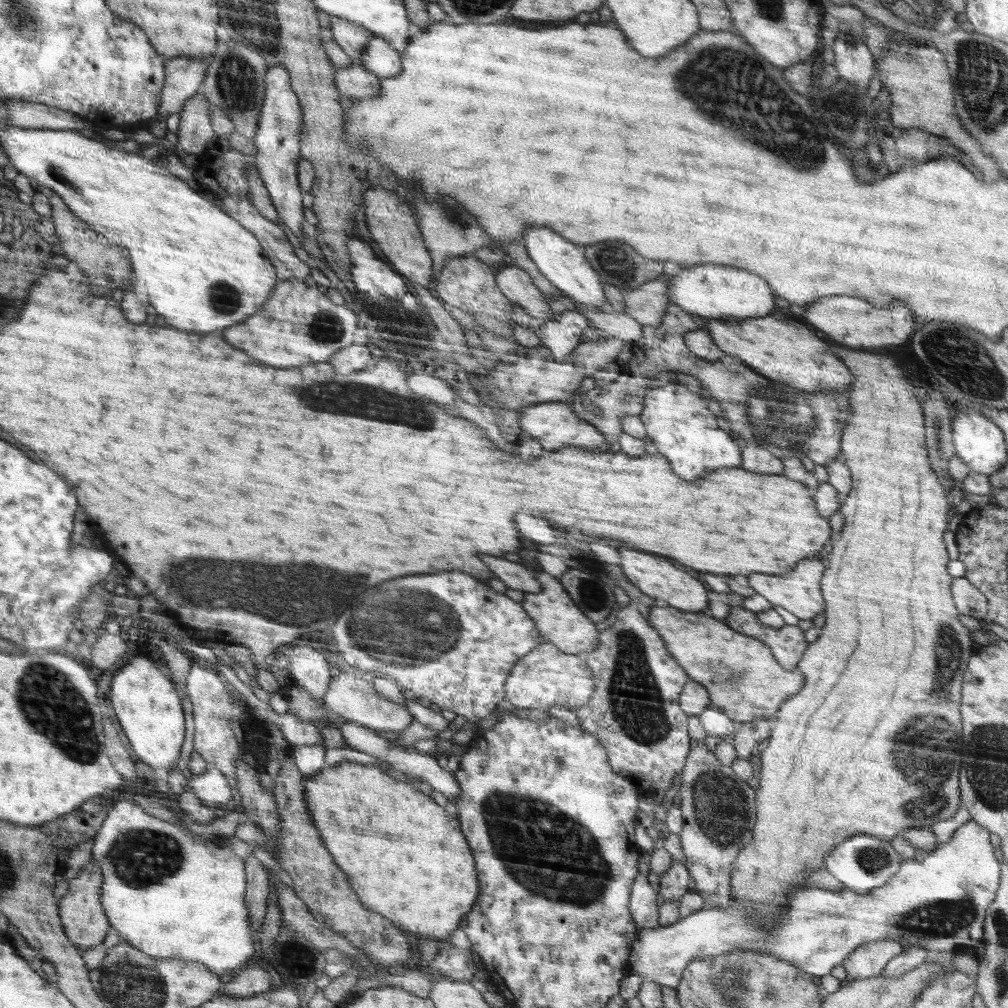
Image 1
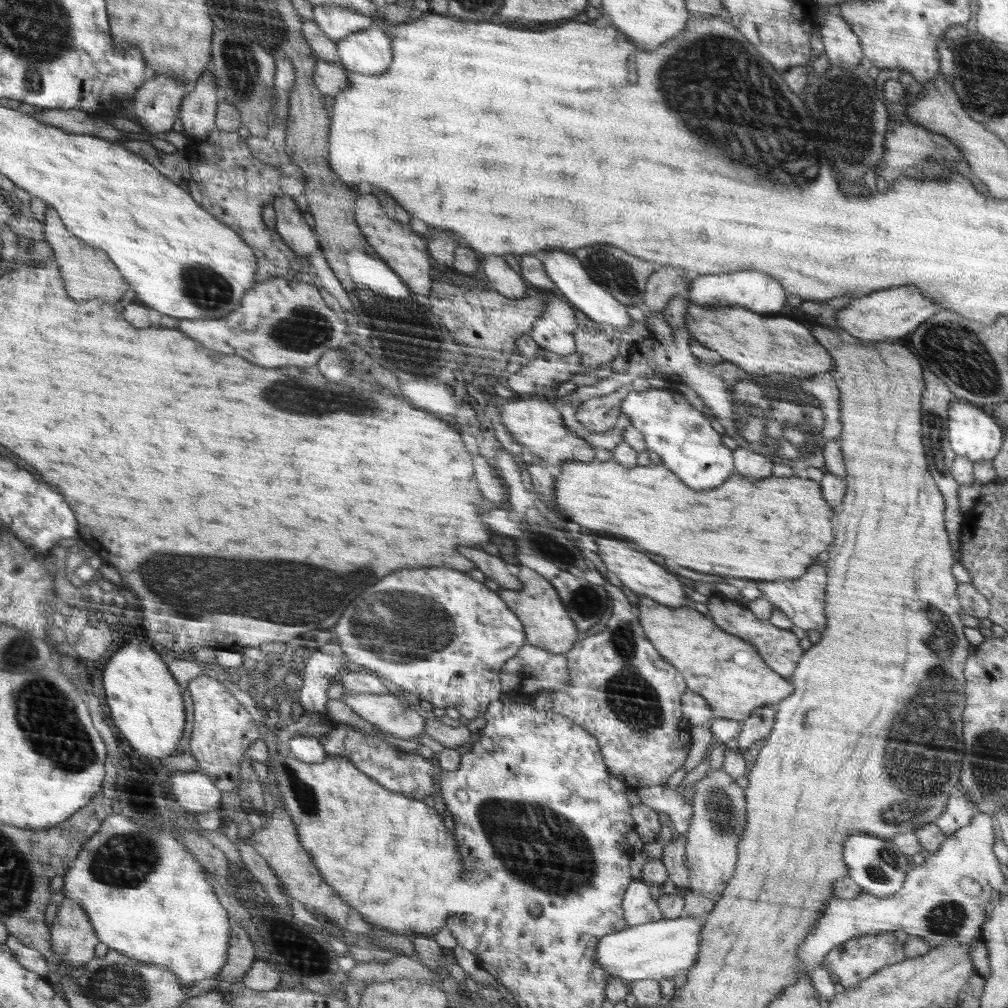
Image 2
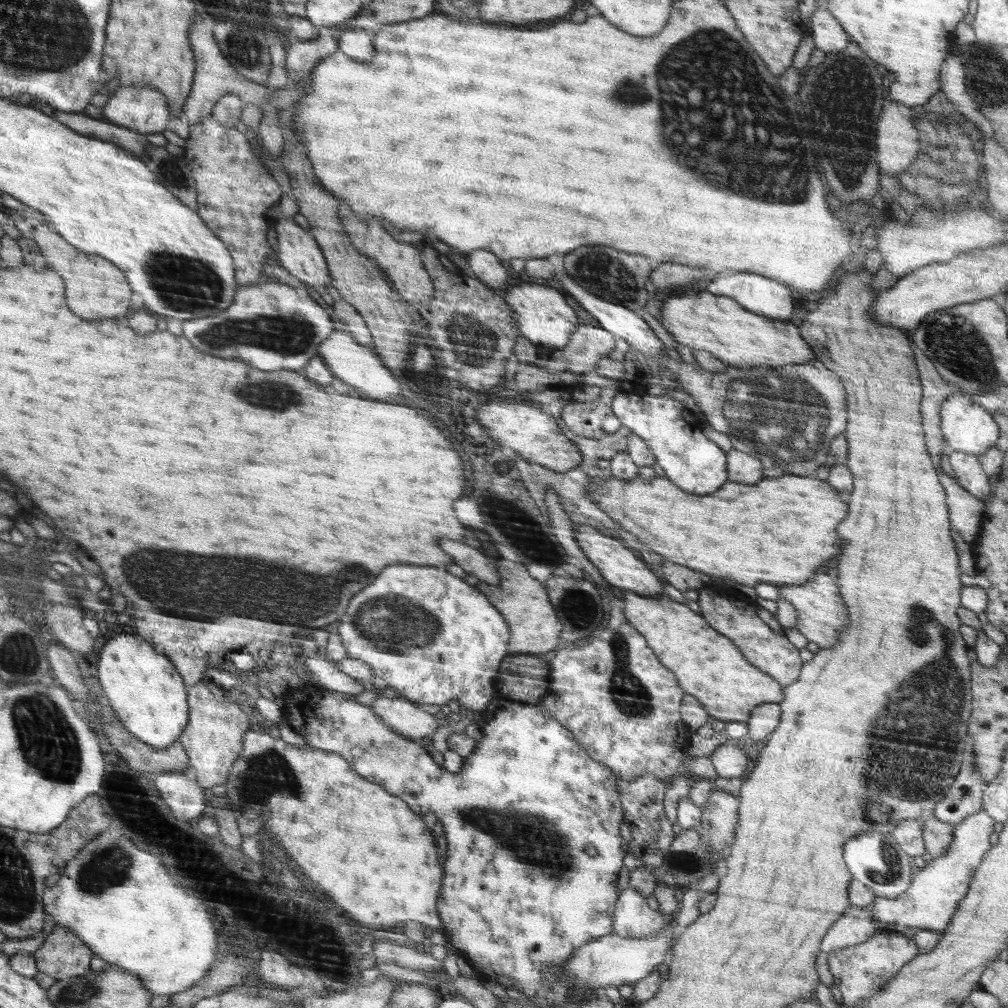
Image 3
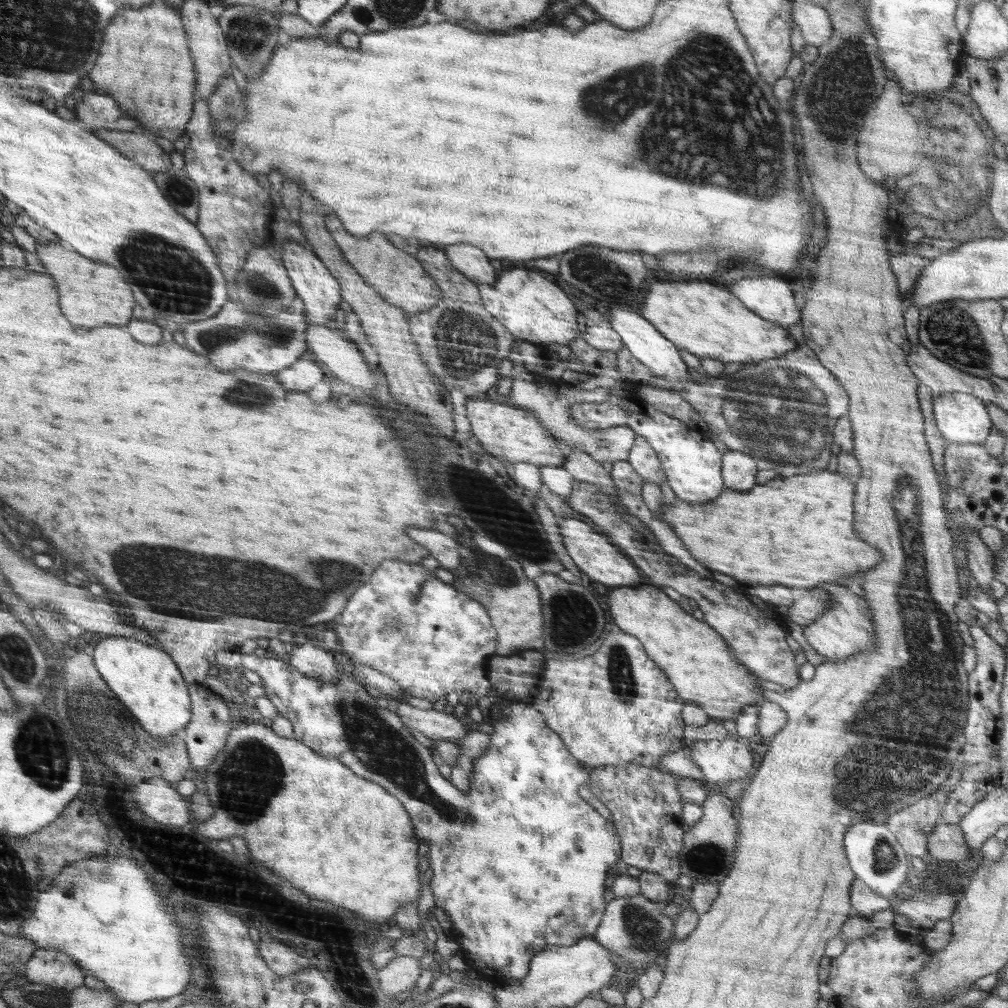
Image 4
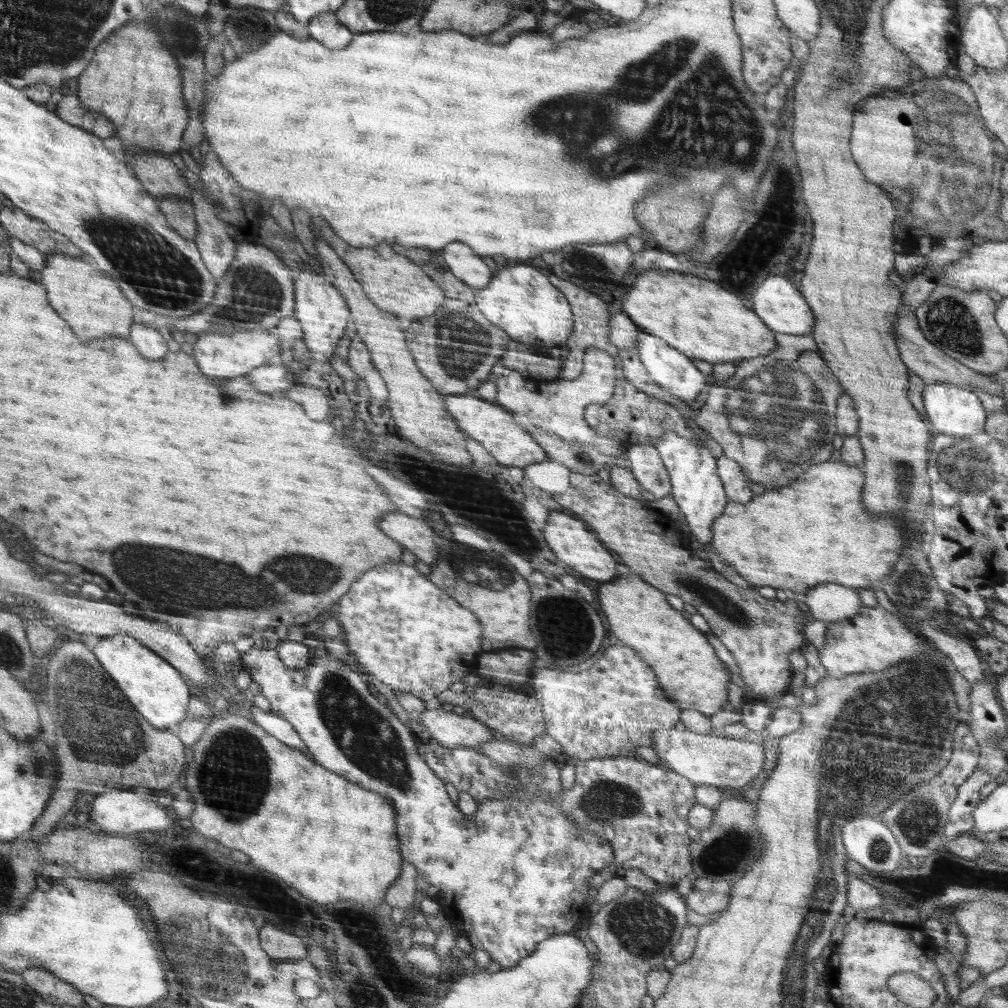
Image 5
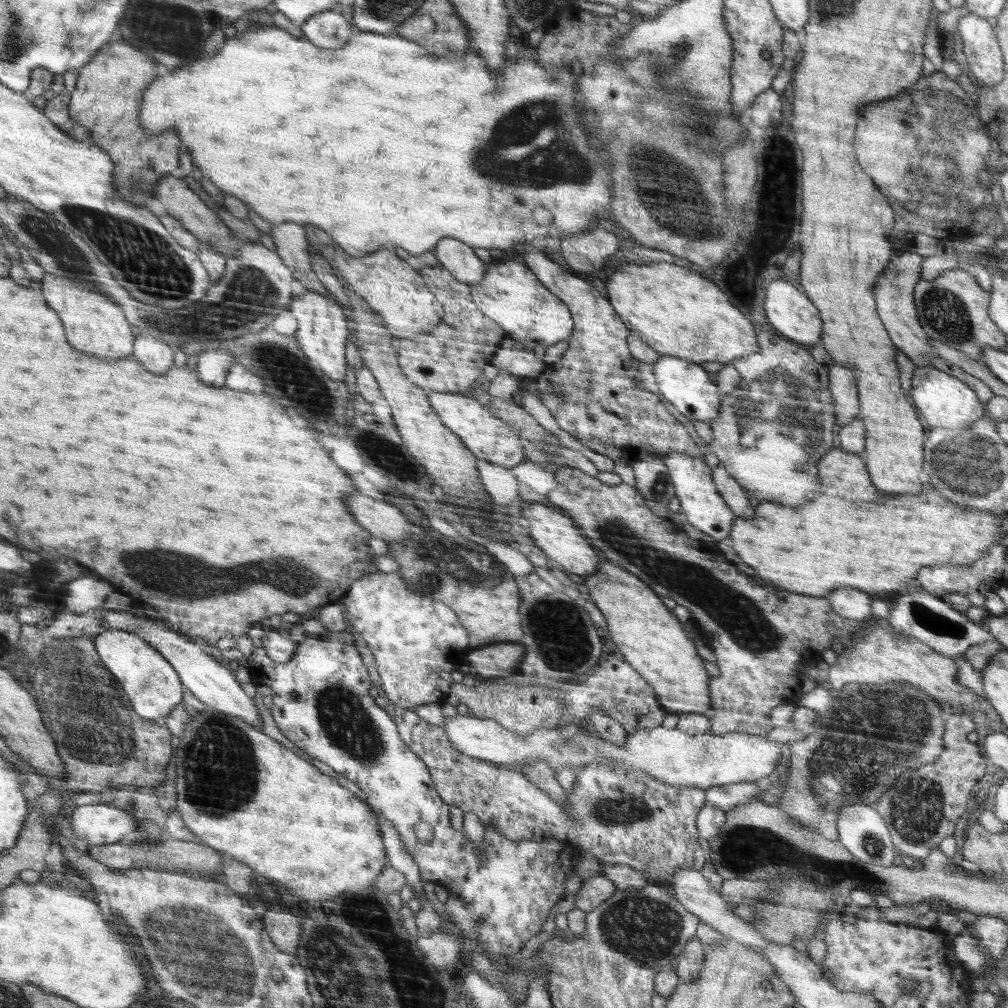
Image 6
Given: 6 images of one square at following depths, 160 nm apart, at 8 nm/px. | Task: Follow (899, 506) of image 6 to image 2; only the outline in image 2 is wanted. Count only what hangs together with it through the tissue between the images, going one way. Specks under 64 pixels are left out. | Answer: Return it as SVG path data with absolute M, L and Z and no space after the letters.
M612 459L609 462L566 461L560 465L562 474L556 478L556 506L566 518L590 530L610 532L632 542L640 548L672 558L676 564L710 574L750 578L750 580L786 580L800 578L814 558L832 544L830 518L836 509L822 498L820 482L808 479L805 474L778 478L770 475L766 480L748 482L734 474L730 482L710 490L694 492L678 480L664 465L622 467Z

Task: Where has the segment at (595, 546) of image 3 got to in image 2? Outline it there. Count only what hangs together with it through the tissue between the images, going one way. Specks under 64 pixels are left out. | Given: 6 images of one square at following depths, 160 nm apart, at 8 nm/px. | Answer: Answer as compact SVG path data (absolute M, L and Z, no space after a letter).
M598 538L598 540L596 540L596 546L598 546L600 560L604 562L604 566L606 566L608 571L614 572L618 580L620 580L626 588L639 594L639 596L654 599L664 606L695 608L688 604L686 592L684 592L684 584L682 584L674 574L666 572L662 566L658 566L656 562L652 562L652 560L646 558L644 554L628 548L626 542L620 542L620 540L614 540L614 538Z

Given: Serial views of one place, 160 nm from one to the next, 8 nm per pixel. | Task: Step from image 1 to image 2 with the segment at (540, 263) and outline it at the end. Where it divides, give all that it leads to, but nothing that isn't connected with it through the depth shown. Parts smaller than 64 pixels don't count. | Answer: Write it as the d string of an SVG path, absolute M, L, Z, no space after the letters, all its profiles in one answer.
M542 250L542 262L550 280L554 282L558 290L568 298L571 304L586 314L588 319L591 318L594 323L598 323L602 328L609 330L618 328L618 331L624 331L624 328L630 327L632 319L627 313L627 306L618 302L618 299L614 298L612 293L607 291L601 283L594 282L578 258L566 254L566 252L560 252L560 250L554 250L548 254L544 254L544 252L546 250Z

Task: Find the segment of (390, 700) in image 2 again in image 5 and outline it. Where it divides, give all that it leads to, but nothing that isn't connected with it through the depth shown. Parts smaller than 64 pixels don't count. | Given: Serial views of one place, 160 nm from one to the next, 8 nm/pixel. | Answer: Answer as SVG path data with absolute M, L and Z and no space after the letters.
M427 710L415 715L430 731L432 738L442 746L480 746L493 739L489 726L469 714L458 715L454 711Z

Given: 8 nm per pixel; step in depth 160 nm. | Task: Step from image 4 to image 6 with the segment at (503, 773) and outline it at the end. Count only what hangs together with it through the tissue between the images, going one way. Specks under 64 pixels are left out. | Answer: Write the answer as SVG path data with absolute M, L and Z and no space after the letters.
M348 629L326 631L324 638L307 634L305 639L297 643L292 658L285 663L267 659L261 644L256 645L247 661L251 678L256 683L264 683L274 692L270 695L273 700L270 714L282 734L310 757L328 764L366 793L366 803L374 812L386 818L400 834L400 842L406 852L414 857L422 879L431 885L440 884L449 894L474 905L475 914L480 914L481 918L480 935L475 942L477 950L498 952L509 957L520 952L526 940L540 932L538 926L546 922L548 910L564 896L564 880L578 876L574 856L577 850L566 840L554 837L542 841L514 842L498 832L497 827L484 827L484 841L478 847L468 841L464 830L456 830L452 822L452 808L437 793L428 767L404 744L393 718L368 696L370 676Z

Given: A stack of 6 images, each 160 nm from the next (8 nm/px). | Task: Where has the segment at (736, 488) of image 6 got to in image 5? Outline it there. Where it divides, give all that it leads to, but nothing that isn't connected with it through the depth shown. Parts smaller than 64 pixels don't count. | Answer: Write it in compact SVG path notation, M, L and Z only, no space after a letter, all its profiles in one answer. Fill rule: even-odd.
M721 455L718 458L718 475L725 483L725 494L732 502L750 502L752 500L751 482L746 482L742 467L732 459ZM750 484L750 486L748 486Z

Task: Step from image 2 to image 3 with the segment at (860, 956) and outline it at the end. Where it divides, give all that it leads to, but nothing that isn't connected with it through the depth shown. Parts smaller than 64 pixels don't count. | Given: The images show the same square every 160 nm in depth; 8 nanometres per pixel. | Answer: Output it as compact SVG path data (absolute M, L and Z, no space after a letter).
M877 931L864 943L830 953L828 964L833 974L833 986L842 992L842 1002L846 1006L856 1006L863 1000L882 992L883 986L896 977L898 971L918 955L916 944L908 940L902 932Z

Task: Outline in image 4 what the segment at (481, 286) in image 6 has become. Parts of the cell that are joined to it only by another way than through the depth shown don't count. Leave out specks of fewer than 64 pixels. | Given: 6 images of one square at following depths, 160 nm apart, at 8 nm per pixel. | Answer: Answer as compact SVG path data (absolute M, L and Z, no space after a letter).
M516 268L510 272L501 271L493 285L478 282L478 293L484 309L504 324L511 334L518 336L519 340L565 346L576 341L580 325L577 323L578 310L556 284L544 280L532 270Z

